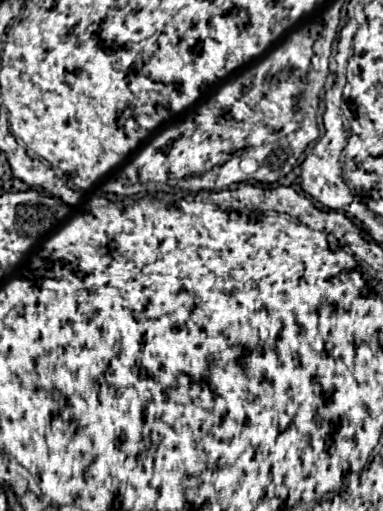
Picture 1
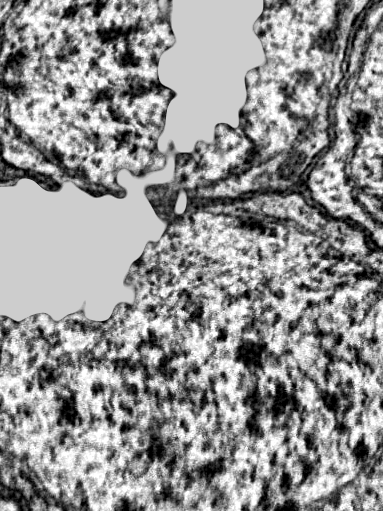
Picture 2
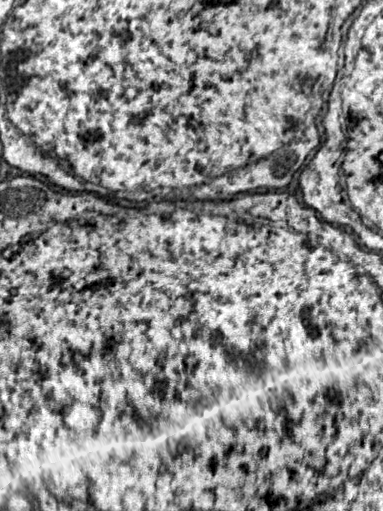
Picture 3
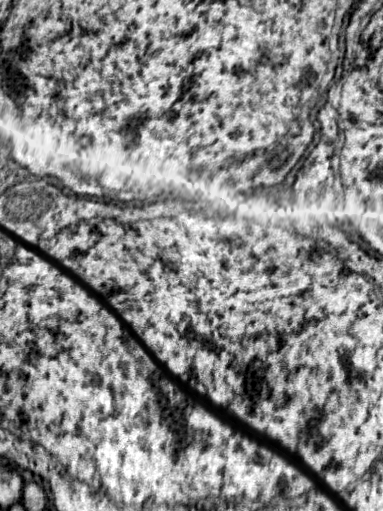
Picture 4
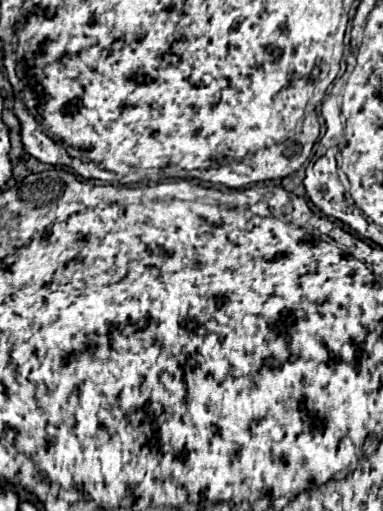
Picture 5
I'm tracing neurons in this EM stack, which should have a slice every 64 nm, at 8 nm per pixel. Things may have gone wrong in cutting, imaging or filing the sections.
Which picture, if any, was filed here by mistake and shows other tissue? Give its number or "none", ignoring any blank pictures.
none

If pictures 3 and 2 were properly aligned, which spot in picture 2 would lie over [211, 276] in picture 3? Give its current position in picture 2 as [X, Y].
[217, 273]

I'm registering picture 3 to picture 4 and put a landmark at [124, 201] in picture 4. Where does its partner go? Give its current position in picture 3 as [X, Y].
[124, 195]

